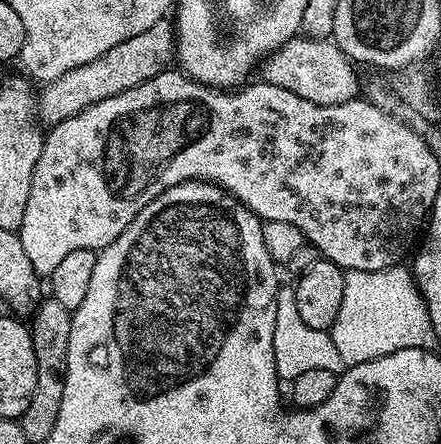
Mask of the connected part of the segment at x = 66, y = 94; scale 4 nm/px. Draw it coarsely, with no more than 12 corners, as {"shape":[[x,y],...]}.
{"shape":[[165,18],[47,81],[34,104],[51,126],[169,67]]}

